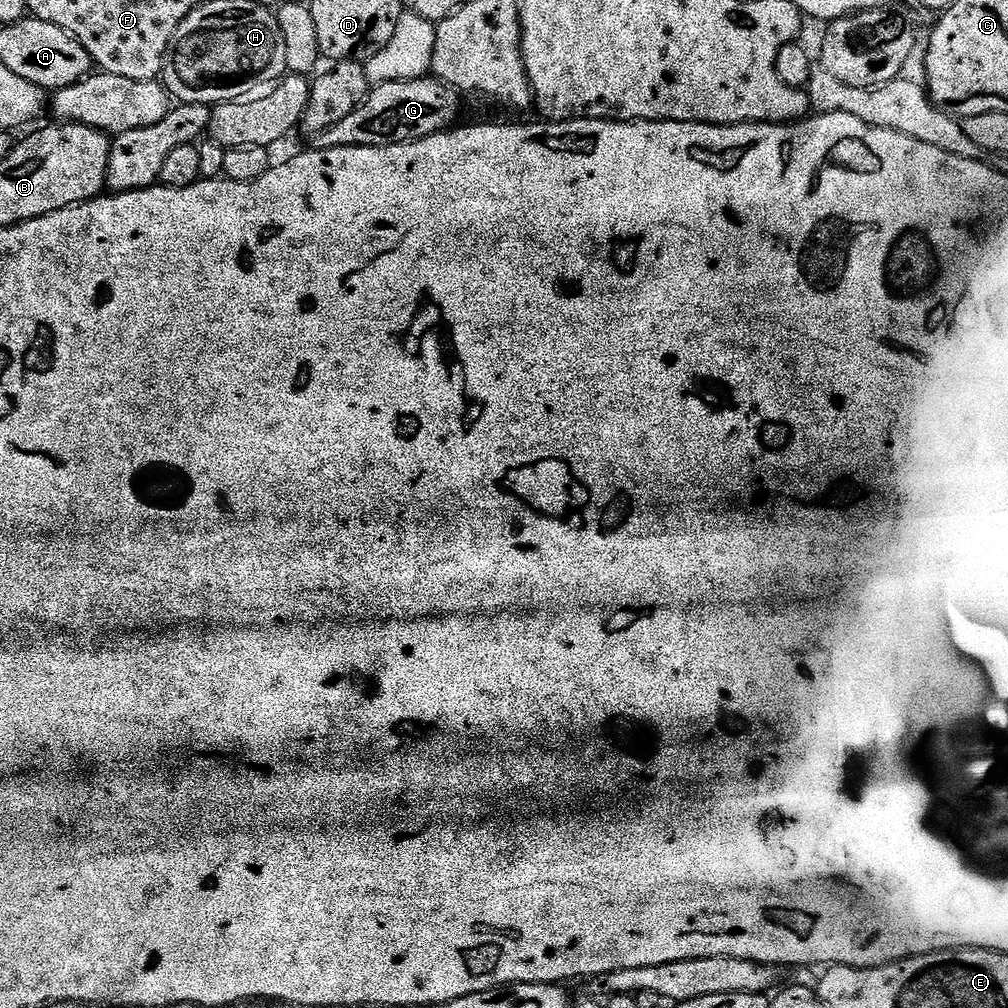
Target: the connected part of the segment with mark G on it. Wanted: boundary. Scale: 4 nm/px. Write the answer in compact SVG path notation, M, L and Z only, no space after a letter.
M439 78L377 84L353 112L342 118L342 122L334 122L334 126L318 133L314 144L318 148L345 148L351 144L377 148L421 140L443 132L459 121L456 119L460 116L460 100L461 93Z

